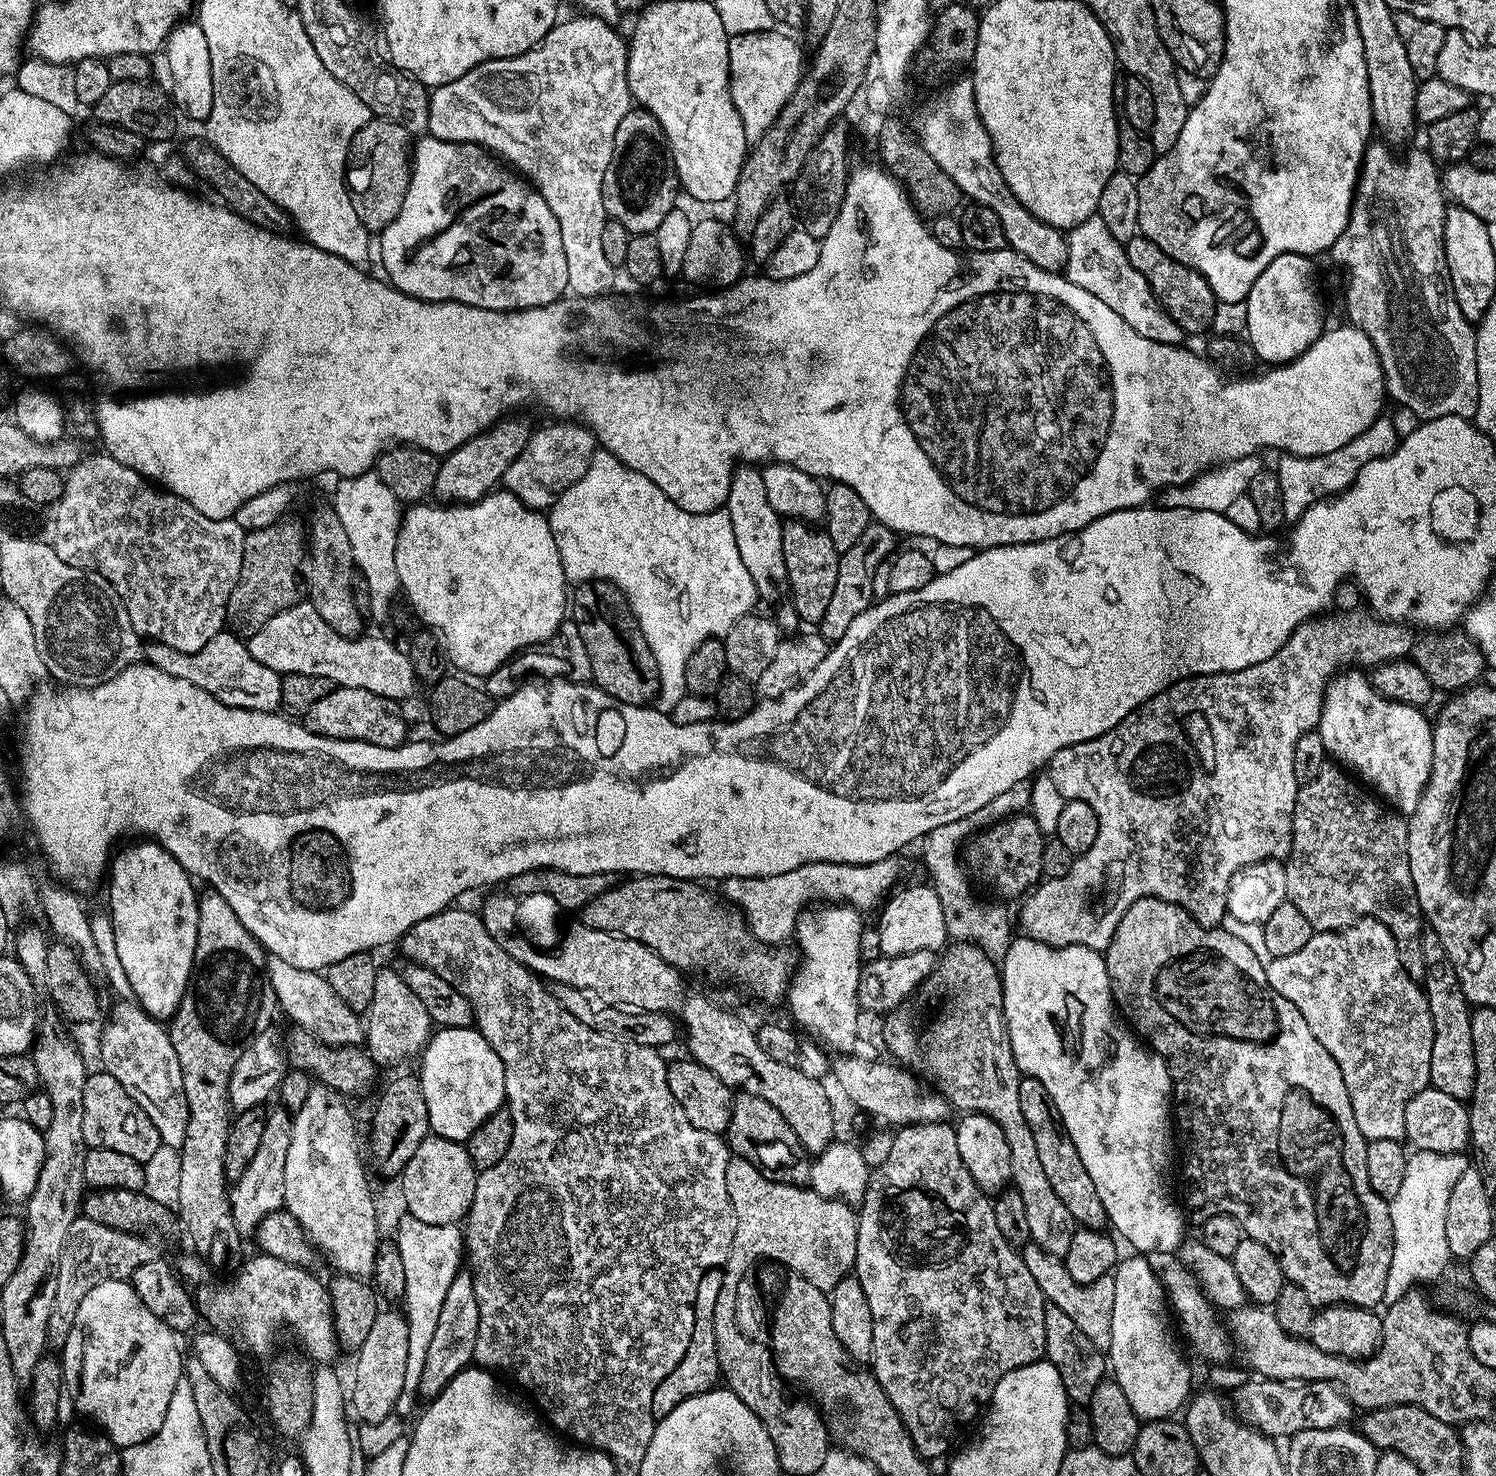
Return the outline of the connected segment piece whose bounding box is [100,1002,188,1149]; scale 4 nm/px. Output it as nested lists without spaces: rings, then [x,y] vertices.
[[[120,1002],[117,1005],[100,1036],[103,1071],[118,1078],[118,1082],[122,1082],[122,1090],[126,1090],[126,1094],[130,1094],[130,1098],[134,1098],[134,1102],[142,1106],[146,1118],[154,1122],[154,1130],[158,1130],[160,1143],[179,1149],[186,1138],[188,1103],[172,1039],[168,1037],[161,1021],[153,1020],[135,1003]]]

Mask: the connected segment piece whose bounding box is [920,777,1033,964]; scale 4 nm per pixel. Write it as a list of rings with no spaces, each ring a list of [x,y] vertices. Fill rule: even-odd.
[[[1028,777],[1010,786],[1003,794],[998,794],[981,809],[960,818],[955,822],[948,822],[927,832],[920,841],[922,858],[928,872],[931,887],[938,894],[942,903],[942,916],[946,921],[946,928],[951,939],[961,943],[973,943],[983,947],[985,953],[997,964],[1003,963],[1009,946],[1014,939],[1014,924],[1010,922],[1009,914],[995,908],[986,902],[977,902],[972,897],[972,888],[968,882],[969,873],[963,866],[960,853],[963,844],[977,832],[983,831],[992,824],[1004,820],[1008,816],[1021,815],[1029,809],[1030,794],[1033,792],[1033,779]]]

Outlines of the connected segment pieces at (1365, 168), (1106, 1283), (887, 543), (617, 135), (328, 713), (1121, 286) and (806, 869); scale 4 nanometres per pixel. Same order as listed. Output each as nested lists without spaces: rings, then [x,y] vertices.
[[[1382,142],[1369,143],[1360,161],[1360,175],[1356,177],[1356,190],[1352,198],[1352,209],[1346,222],[1346,230],[1332,244],[1330,256],[1333,256],[1342,267],[1348,268],[1348,285],[1344,288],[1344,304],[1348,310],[1351,325],[1358,325],[1370,338],[1375,352],[1379,356],[1383,368],[1385,393],[1396,402],[1399,407],[1404,406],[1412,410],[1421,421],[1437,420],[1440,417],[1462,416],[1472,418],[1480,407],[1480,370],[1476,363],[1476,330],[1473,323],[1466,319],[1462,310],[1458,310],[1457,299],[1454,298],[1453,286],[1450,282],[1448,267],[1446,266],[1446,250],[1444,249],[1444,213],[1446,211],[1446,193],[1442,187],[1442,172],[1437,161],[1428,155],[1427,151],[1407,153],[1403,157],[1404,166],[1400,168],[1400,160],[1396,164],[1388,162],[1390,154],[1382,150]]]
[[[1035,1246],[1025,1247],[1022,1255],[1026,1262],[1026,1270],[1030,1270],[1030,1274],[1034,1274],[1034,1282],[1038,1282],[1045,1301],[1058,1306],[1058,1310],[1062,1310],[1062,1314],[1069,1316],[1078,1325],[1078,1330],[1082,1330],[1082,1334],[1086,1334],[1086,1338],[1090,1338],[1090,1342],[1094,1342],[1094,1346],[1099,1352],[1107,1353],[1110,1346],[1110,1326],[1114,1314],[1112,1276],[1106,1275],[1098,1278],[1098,1282],[1093,1284],[1079,1284],[1074,1282],[1074,1278],[1070,1278],[1061,1257],[1052,1256]]]
[[[873,522],[868,525],[866,534],[858,538],[850,550],[840,553],[838,562],[838,582],[834,586],[834,595],[830,598],[830,607],[826,609],[826,614],[822,614],[818,625],[818,632],[825,640],[835,642],[850,630],[854,618],[858,618],[867,608],[871,608],[874,599],[871,594],[871,583],[873,581],[874,570],[883,560],[889,559],[893,555],[892,547],[898,540],[897,533],[879,522]]]
[[[636,106],[614,130],[614,154],[602,178],[602,202],[609,217],[633,234],[655,234],[662,218],[677,207],[678,181],[672,153],[665,147],[664,131],[645,108]]]
[[[333,687],[326,698],[314,702],[308,712],[303,713],[302,723],[314,734],[335,740],[361,740],[374,746],[397,748],[409,739],[408,724],[400,713],[401,705],[390,698],[370,694],[370,690]]]
[[[1100,216],[1086,218],[1078,227],[1071,229],[1066,236],[1068,242],[1068,263],[1066,275],[1074,286],[1082,286],[1082,290],[1090,290],[1094,298],[1102,298],[1114,314],[1126,322],[1142,338],[1150,338],[1154,342],[1163,344],[1180,344],[1185,339],[1185,332],[1177,326],[1174,318],[1168,316],[1168,312],[1160,306],[1157,296],[1150,290],[1146,278],[1130,266],[1130,260],[1125,245],[1117,240],[1106,230],[1106,222],[1102,222]]]
[[[895,855],[869,864],[810,862],[806,866],[798,866],[798,870],[786,870],[786,874],[754,878],[732,876],[723,881],[723,899],[742,913],[753,941],[780,946],[793,939],[796,919],[809,906],[823,902],[846,904],[857,910],[865,910],[864,908],[874,907],[876,903],[879,905],[886,894],[891,893],[901,883],[899,880],[904,872],[904,864],[900,859],[899,855]]]

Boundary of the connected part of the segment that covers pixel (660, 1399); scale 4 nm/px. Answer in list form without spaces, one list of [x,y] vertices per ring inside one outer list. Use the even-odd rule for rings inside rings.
[[[711,1268],[702,1274],[702,1282],[698,1282],[698,1294],[694,1298],[694,1334],[690,1334],[690,1346],[686,1346],[682,1362],[678,1362],[678,1366],[662,1378],[658,1390],[654,1390],[653,1416],[659,1418],[670,1414],[670,1410],[674,1410],[674,1406],[682,1406],[686,1398],[711,1392],[721,1383],[718,1344],[714,1342],[714,1302],[718,1302],[718,1294],[722,1291],[725,1291],[725,1275],[720,1268]]]

